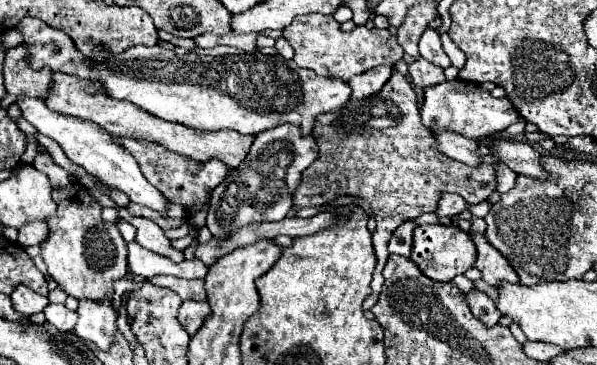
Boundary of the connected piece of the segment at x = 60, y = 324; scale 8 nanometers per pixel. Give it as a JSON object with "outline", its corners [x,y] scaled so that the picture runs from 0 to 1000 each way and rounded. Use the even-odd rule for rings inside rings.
{"outline":[[[82,830],[75,841],[75,868],[85,890],[92,890],[102,907],[122,907],[126,885],[129,885],[129,858],[116,852],[109,836],[95,836],[95,830]]]}

